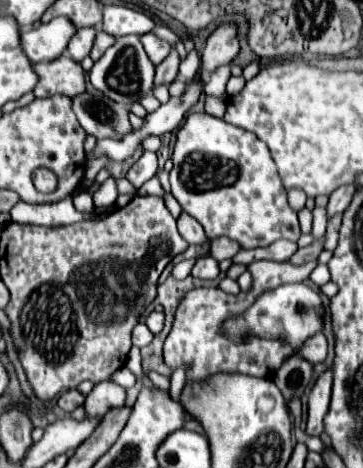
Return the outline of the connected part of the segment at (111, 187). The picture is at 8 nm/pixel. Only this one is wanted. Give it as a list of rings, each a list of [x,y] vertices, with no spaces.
[[[109,178],[105,184],[99,186],[99,190],[95,192],[95,206],[103,208],[103,206],[111,206],[117,200],[117,188],[115,188],[115,178]]]

